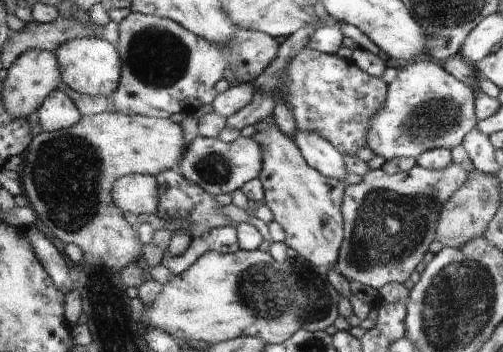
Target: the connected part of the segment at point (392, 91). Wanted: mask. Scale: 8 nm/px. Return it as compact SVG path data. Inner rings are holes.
M426 57L409 61L409 64L398 71L395 81L389 84L388 99L383 107L368 121L366 147L369 147L375 156L384 157L386 160L397 158L416 160L433 148L452 150L460 147L464 137L473 129L477 129L477 124L481 123L476 110L478 95L477 91L473 91L468 85L447 73L442 63Z

